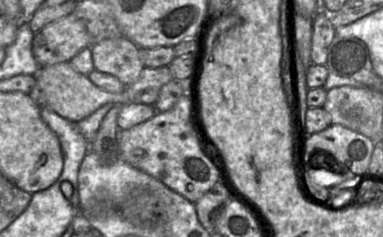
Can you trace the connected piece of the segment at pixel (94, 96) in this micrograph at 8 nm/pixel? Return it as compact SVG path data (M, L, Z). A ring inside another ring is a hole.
M61 62L40 68L36 80L48 108L71 122L83 120L98 108L108 103L117 106L129 103L127 91L111 93L97 87L89 80L88 76L74 69L70 62Z

